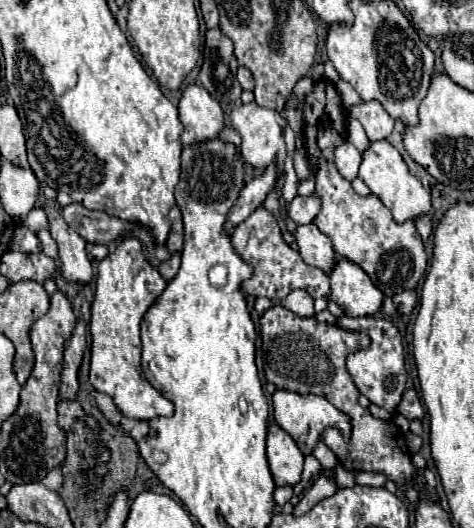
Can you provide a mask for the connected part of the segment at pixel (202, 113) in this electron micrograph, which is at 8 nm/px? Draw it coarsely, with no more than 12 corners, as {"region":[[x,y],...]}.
{"region":[[202,85],[182,91],[184,145],[218,137],[220,103]]}

